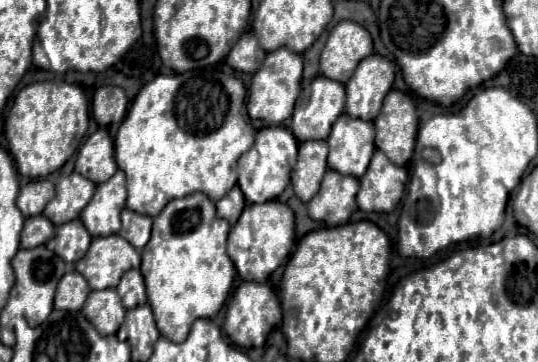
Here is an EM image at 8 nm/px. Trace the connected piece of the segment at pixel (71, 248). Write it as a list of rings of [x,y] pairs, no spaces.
[[[71,220],[57,226],[55,236],[47,242],[47,248],[51,252],[57,252],[57,256],[61,256],[65,262],[77,262],[81,260],[81,256],[85,256],[89,244],[91,236],[81,224],[81,220]]]

